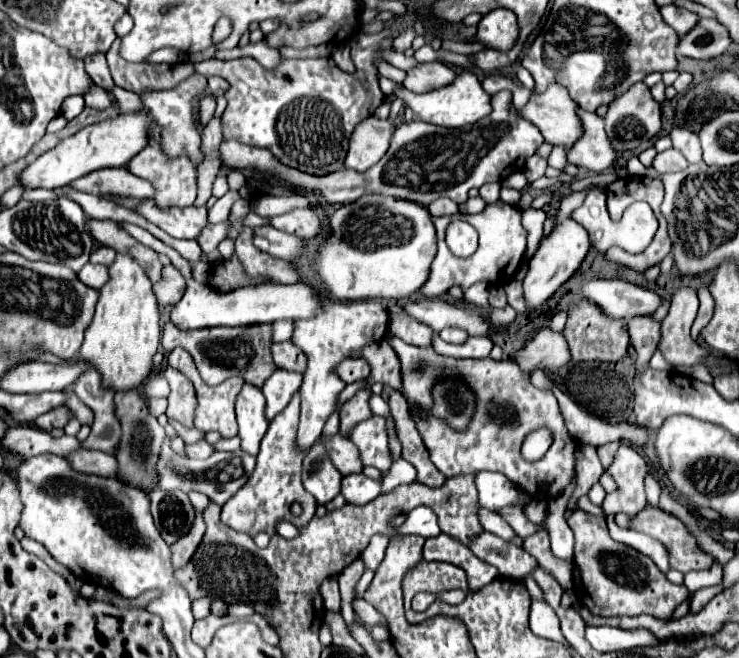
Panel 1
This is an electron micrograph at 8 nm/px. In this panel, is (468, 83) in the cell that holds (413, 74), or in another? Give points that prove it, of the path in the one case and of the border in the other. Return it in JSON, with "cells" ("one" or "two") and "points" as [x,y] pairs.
{"cells":"two","points":[[404,86],[409,91],[413,91],[413,93],[429,92],[433,89],[450,85],[456,79],[457,71]]}

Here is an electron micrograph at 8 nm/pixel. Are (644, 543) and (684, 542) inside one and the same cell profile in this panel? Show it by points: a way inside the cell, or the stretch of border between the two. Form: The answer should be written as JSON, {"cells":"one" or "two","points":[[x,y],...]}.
{"cells":"two","points":[[628,528],[660,541],[667,550],[670,569]]}

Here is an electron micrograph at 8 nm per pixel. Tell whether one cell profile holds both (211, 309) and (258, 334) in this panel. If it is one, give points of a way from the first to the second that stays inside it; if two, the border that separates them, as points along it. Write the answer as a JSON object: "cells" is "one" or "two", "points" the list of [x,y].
{"cells":"two","points":[[169,322],[173,323],[175,327],[178,327],[179,329],[185,331],[218,326],[236,327],[258,324],[271,324]]}

